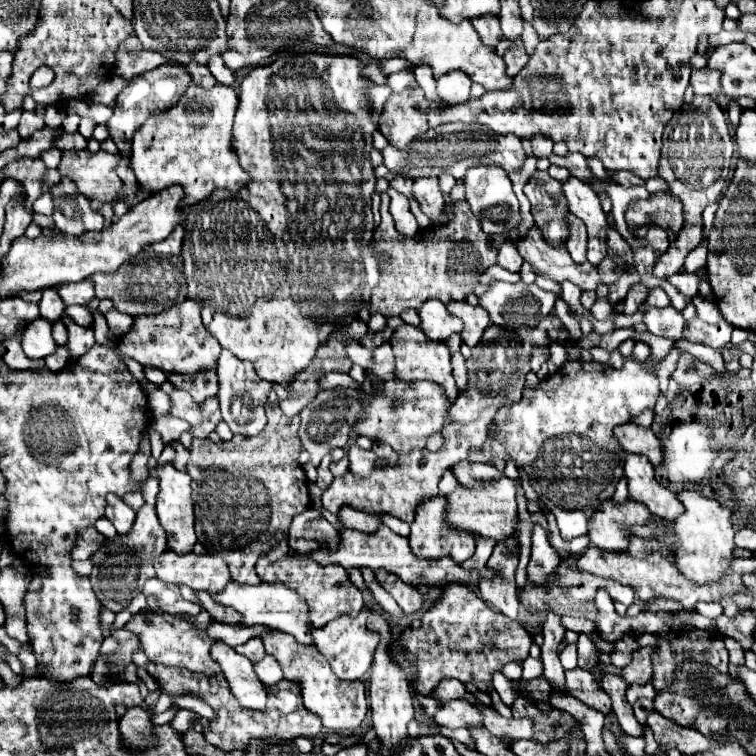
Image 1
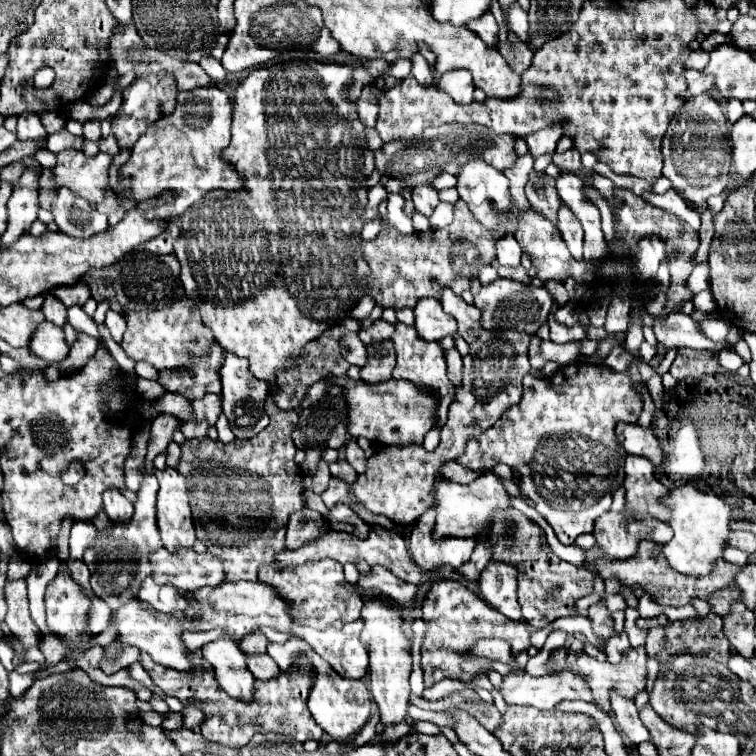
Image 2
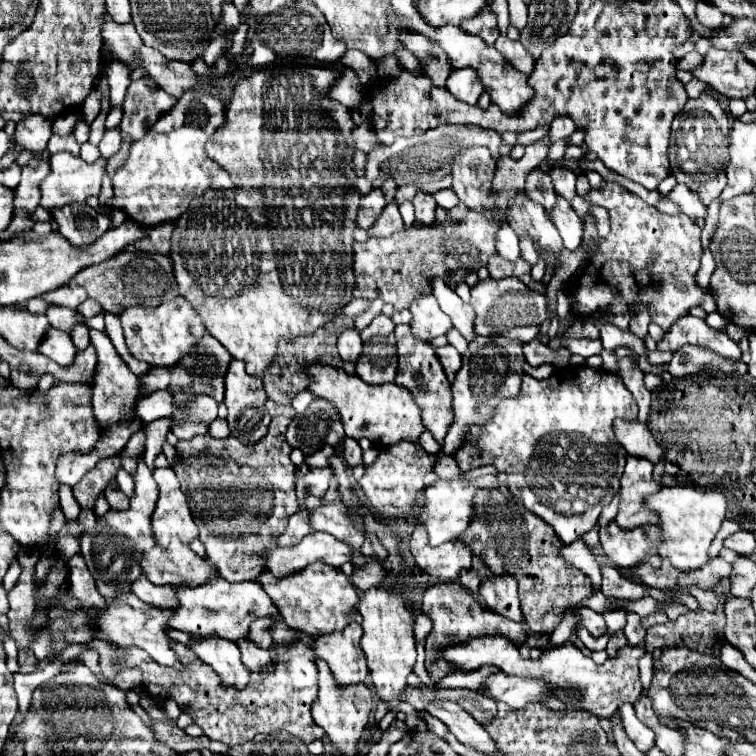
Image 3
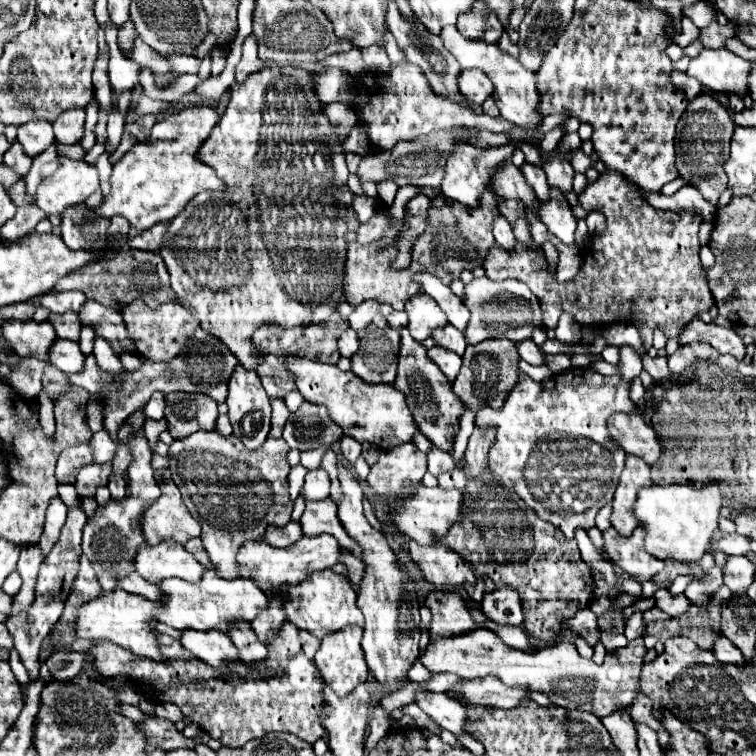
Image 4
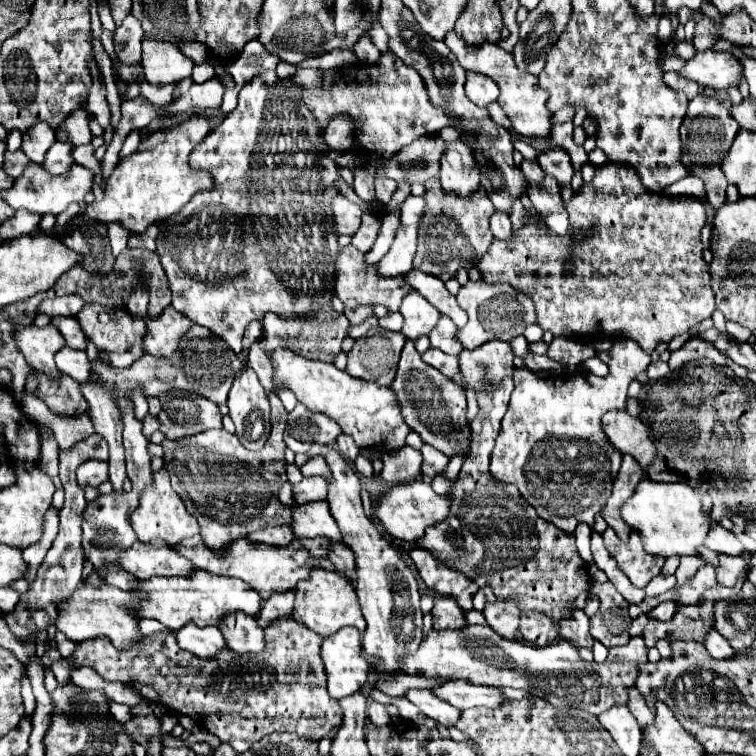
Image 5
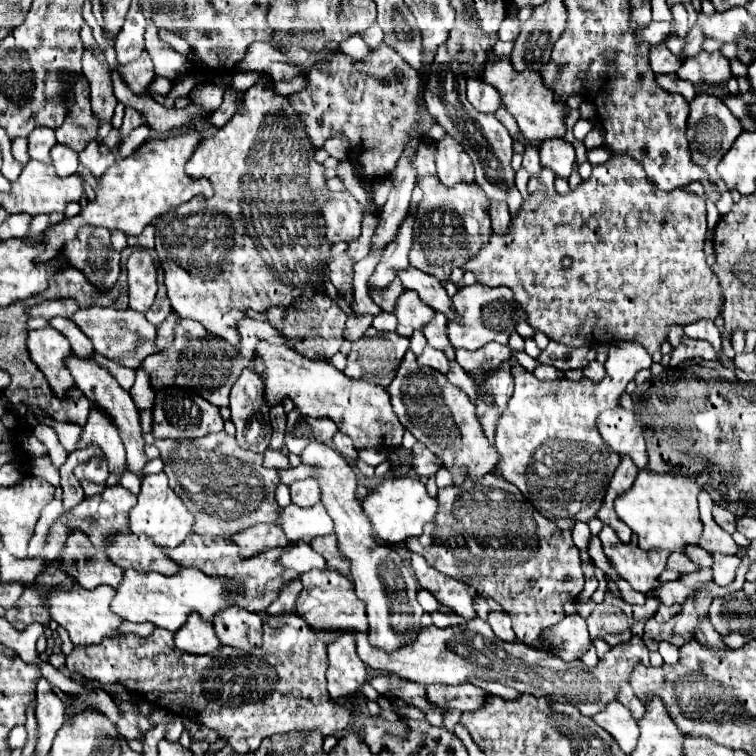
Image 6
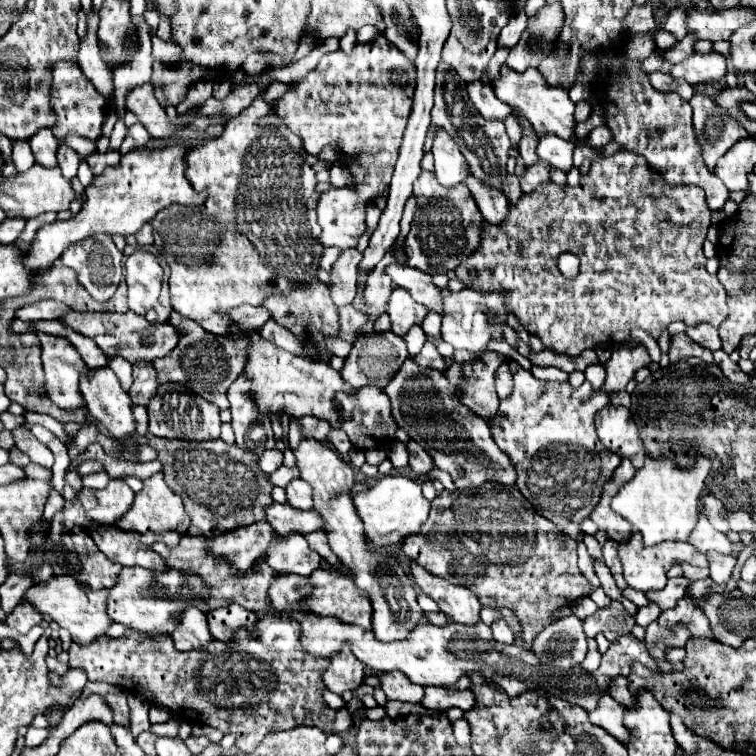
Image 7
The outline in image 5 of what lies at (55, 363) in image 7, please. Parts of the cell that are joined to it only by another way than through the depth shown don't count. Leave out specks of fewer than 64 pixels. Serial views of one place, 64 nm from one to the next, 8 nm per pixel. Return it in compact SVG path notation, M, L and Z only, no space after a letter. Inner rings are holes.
M18 324L12 330L12 338L32 368L36 368L38 372L46 372L52 378L60 374L60 370L54 364L54 354L64 346L64 338L56 330L56 326L48 324L44 328L38 328L34 324Z

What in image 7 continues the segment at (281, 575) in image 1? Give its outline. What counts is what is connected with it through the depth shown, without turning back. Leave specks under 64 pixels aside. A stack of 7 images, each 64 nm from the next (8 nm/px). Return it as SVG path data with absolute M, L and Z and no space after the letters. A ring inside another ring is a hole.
M318 568L316 572L312 572L308 576L308 584L312 584L314 590L310 596L304 598L304 612L312 612L318 616L332 616L346 624L356 624L356 626L370 630L372 612L370 612L368 600L364 600L364 596L360 596L360 592L356 592L356 584L349 574L336 569L344 568Z

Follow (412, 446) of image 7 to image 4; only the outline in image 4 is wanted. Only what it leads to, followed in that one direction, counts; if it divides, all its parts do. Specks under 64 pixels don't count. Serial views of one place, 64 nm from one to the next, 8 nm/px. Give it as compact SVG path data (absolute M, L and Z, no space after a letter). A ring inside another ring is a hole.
M438 448L430 450L430 454L428 454L428 472L434 474L434 476L438 476L442 472L448 472L448 468L454 470L452 454L444 452L444 450L438 450Z

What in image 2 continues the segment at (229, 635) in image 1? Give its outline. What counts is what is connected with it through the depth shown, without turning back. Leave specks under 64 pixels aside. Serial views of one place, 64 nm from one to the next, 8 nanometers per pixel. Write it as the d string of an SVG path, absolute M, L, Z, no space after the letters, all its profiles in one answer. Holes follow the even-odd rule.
M356 620L356 622L346 622L342 624L340 630L336 630L334 626L326 628L326 630L314 630L314 628L304 625L302 622L298 622L292 626L290 632L280 632L274 628L263 627L263 633L270 642L283 644L286 640L297 637L306 640L342 678L364 678L368 674L368 646L360 640L360 634L358 634L358 628L362 626L364 622L362 620ZM214 629L206 633L192 633L187 630L183 630L180 634L182 640L186 644L186 647L194 652L200 649L204 644L214 641L222 636L228 636L224 631L215 631Z

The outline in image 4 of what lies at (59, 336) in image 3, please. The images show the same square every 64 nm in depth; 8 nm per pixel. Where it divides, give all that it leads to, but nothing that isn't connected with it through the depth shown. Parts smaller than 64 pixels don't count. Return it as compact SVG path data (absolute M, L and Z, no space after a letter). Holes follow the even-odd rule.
M56 338L50 346L50 362L60 368L62 372L80 372L82 364L84 364L84 354L80 352L78 344L72 340L64 340L64 338Z

